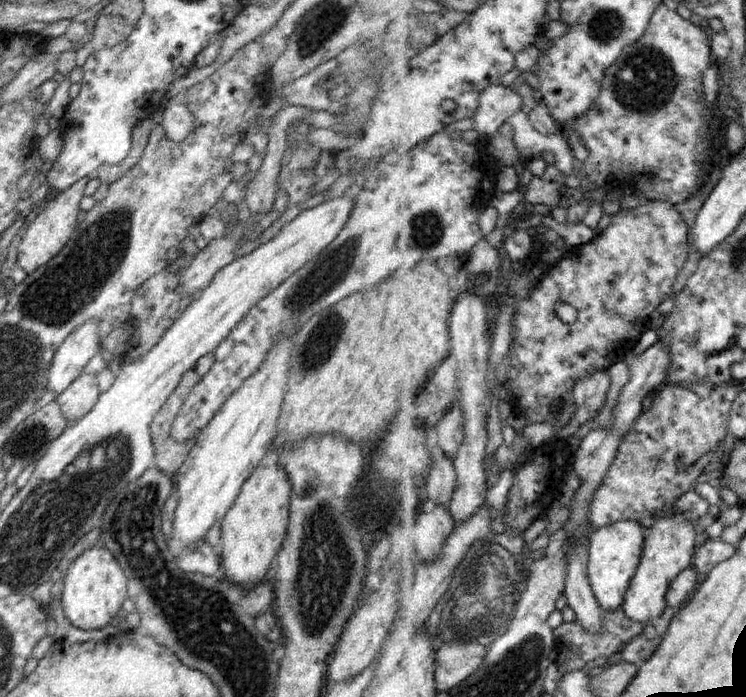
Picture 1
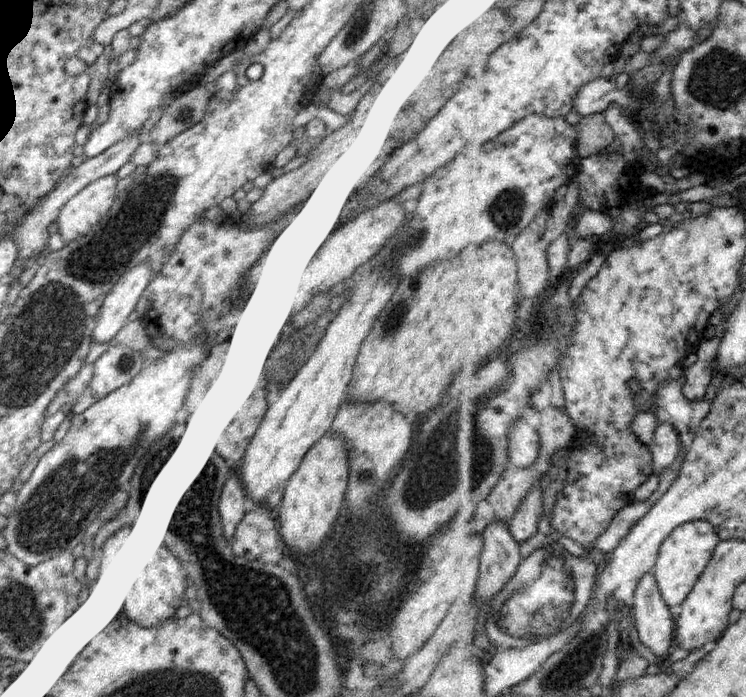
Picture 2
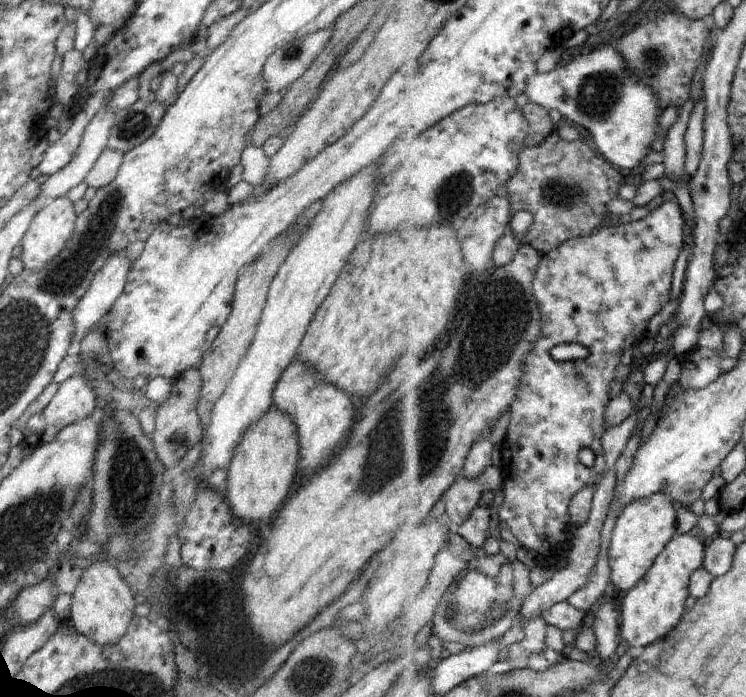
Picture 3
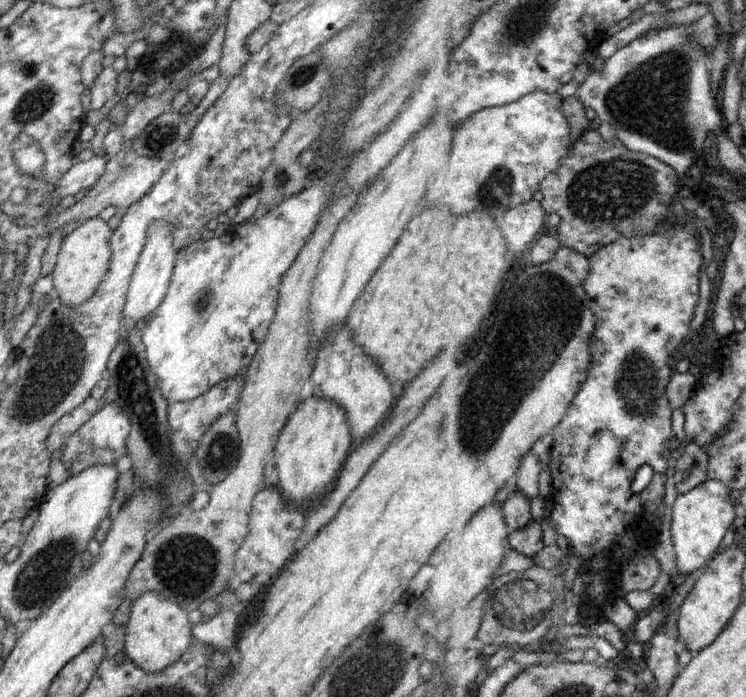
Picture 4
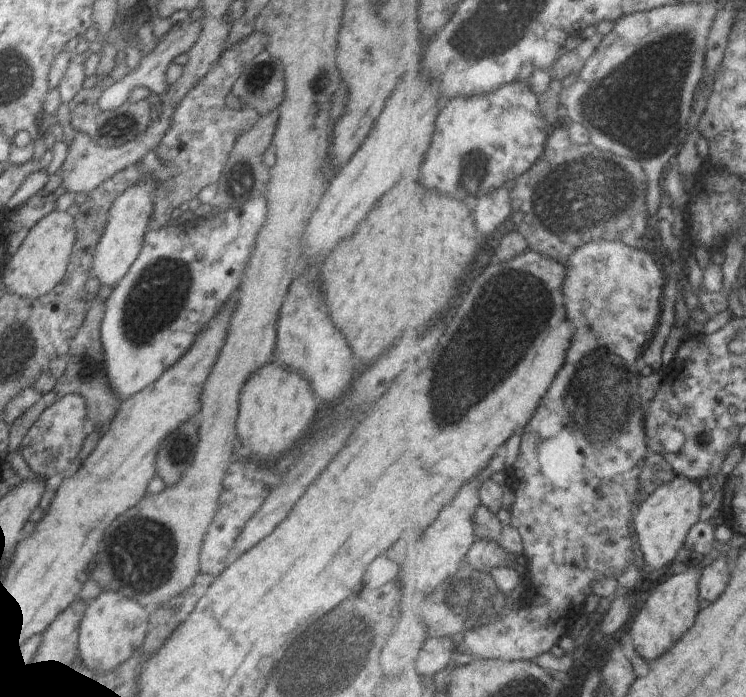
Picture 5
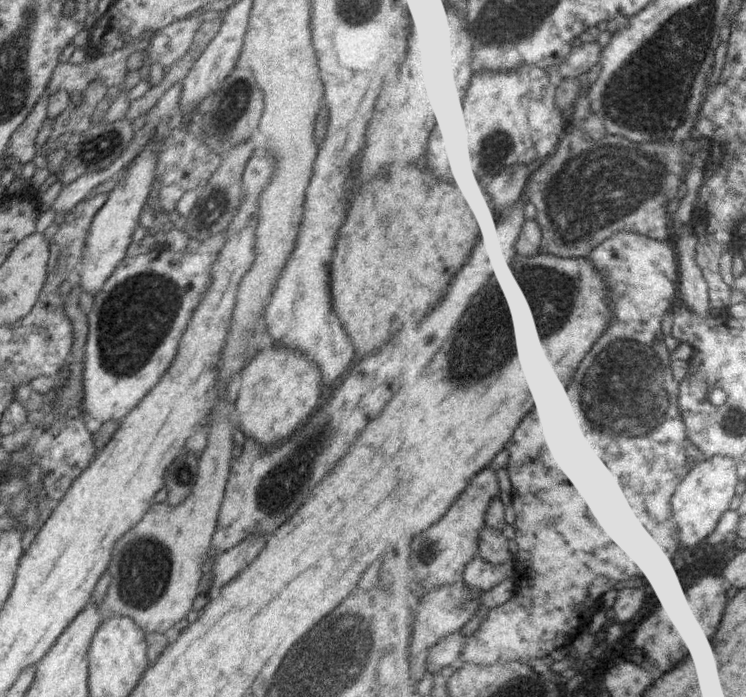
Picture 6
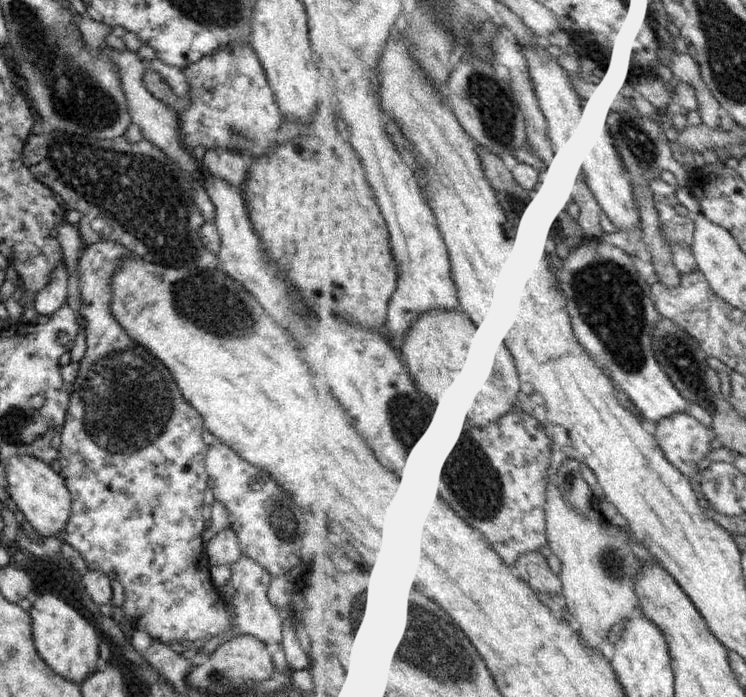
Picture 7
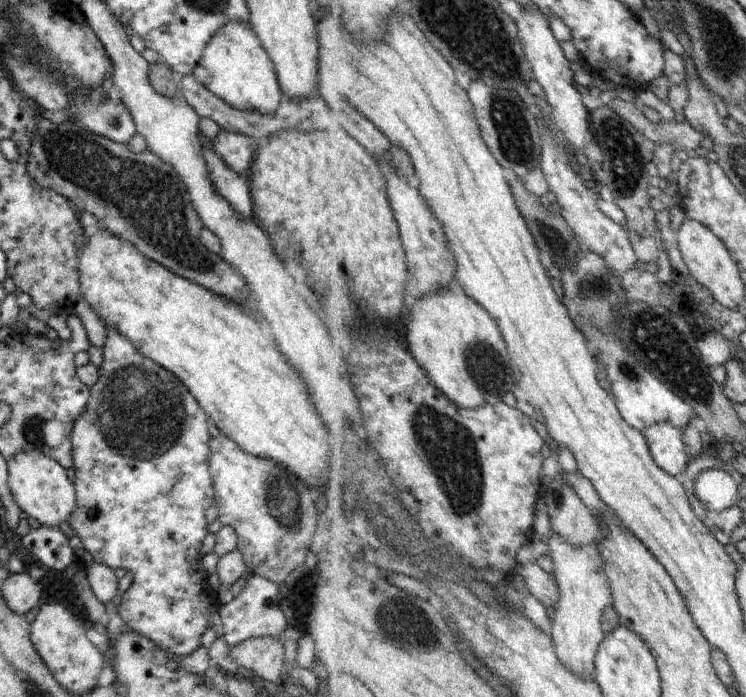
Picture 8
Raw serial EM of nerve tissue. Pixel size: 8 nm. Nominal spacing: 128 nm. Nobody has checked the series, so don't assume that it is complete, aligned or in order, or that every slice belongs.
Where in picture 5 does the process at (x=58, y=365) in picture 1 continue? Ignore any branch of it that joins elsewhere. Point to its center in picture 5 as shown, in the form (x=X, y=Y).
(x=130, y=218)

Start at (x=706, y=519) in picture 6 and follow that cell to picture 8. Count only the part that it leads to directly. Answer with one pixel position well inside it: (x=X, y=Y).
(x=41, y=489)

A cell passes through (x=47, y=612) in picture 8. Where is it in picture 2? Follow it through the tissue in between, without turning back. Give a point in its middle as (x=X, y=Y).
(x=705, y=617)

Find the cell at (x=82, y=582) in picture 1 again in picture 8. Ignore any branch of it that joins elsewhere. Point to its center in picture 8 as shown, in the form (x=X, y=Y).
(x=625, y=671)

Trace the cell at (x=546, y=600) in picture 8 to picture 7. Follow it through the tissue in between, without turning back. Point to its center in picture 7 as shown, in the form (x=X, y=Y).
(x=534, y=570)

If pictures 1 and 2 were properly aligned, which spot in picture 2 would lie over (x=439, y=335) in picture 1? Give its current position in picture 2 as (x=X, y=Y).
(x=502, y=328)

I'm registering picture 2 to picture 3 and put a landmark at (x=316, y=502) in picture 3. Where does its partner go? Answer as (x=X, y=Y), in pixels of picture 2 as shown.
(x=370, y=504)

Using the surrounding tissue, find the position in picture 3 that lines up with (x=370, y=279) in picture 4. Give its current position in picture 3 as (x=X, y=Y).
(x=333, y=273)

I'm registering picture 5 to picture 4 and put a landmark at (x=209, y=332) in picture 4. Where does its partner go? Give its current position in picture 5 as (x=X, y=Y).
(x=170, y=320)

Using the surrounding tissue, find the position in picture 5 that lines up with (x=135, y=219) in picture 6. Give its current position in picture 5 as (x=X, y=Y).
(x=155, y=199)

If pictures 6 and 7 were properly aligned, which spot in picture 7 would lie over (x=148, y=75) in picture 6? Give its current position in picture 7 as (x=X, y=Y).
(x=575, y=58)

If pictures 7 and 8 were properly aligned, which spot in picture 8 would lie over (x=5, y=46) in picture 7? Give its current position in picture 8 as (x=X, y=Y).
(x=24, y=53)

